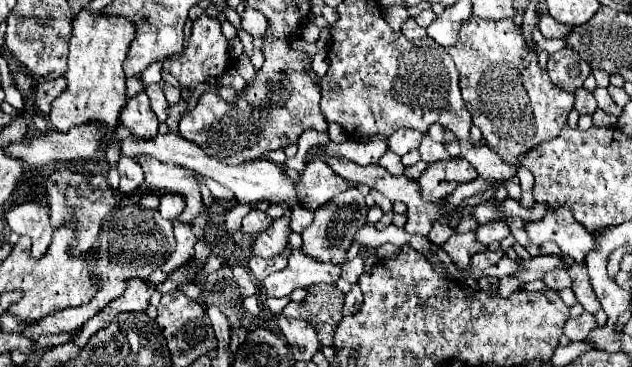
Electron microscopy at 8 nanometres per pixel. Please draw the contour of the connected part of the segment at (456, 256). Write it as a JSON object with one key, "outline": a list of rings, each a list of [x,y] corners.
{"outline":[[[466,232],[466,234],[452,234],[444,246],[442,246],[448,256],[452,258],[452,262],[458,266],[458,268],[466,268],[470,264],[470,256],[476,254],[476,252],[484,252],[488,246],[480,244],[476,240],[476,234],[474,232]]]}

